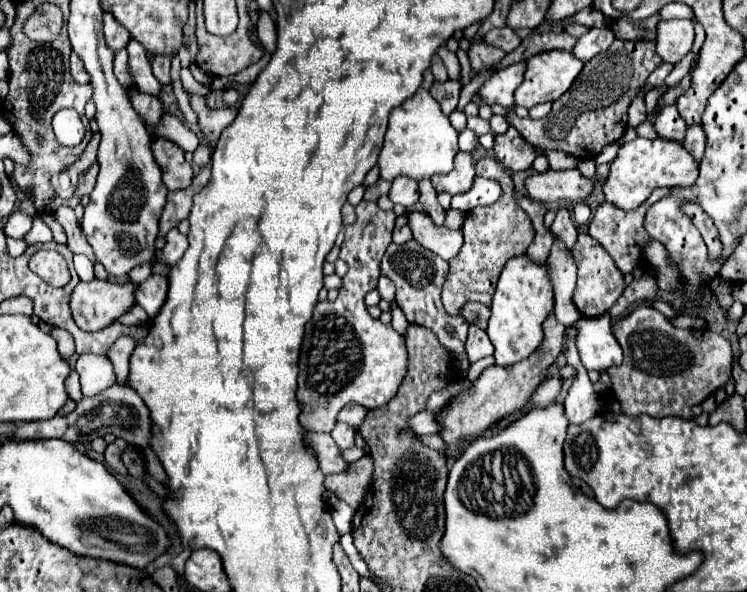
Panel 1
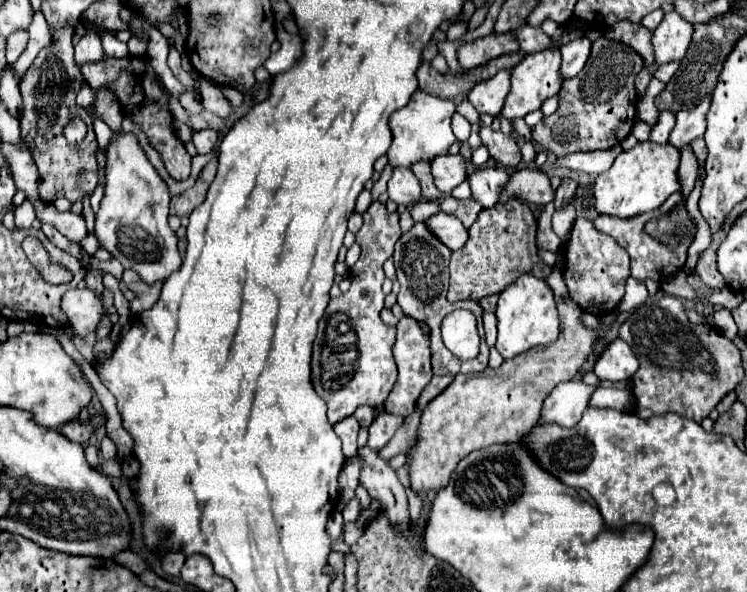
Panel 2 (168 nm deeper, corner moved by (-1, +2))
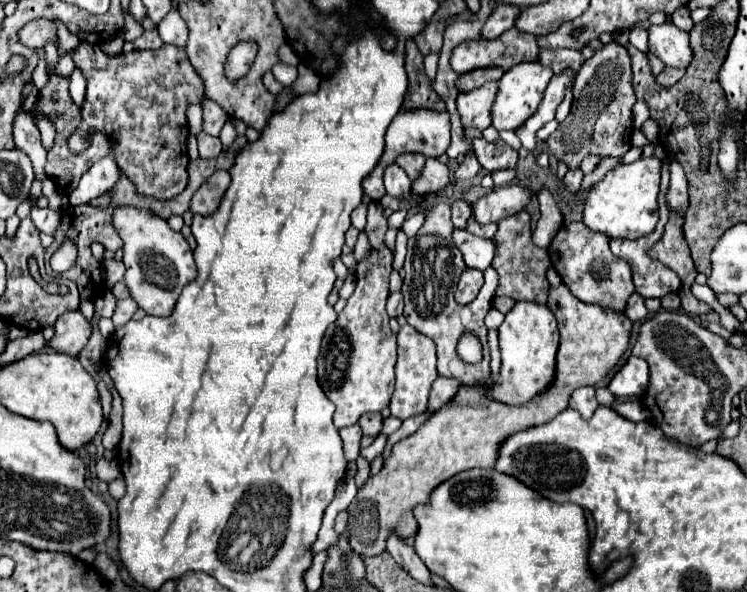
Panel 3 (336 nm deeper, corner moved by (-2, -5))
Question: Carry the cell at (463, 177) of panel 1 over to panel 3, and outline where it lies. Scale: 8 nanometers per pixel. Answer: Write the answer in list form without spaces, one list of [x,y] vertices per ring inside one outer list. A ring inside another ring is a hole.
[[[427,158],[421,178],[413,182],[413,192],[415,194],[439,194],[439,192],[445,192],[449,182],[451,182],[451,174],[449,174],[447,164],[441,164],[437,158]]]

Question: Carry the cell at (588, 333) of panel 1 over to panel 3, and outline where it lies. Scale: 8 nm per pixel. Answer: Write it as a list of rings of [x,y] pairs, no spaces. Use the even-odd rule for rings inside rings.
[[[629,356],[629,360],[621,366],[621,370],[609,382],[609,390],[615,396],[643,396],[647,390],[649,366],[643,358]]]

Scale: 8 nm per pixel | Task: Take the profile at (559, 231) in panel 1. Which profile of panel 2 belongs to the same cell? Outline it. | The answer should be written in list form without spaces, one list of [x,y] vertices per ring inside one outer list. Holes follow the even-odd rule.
[[[562,179],[560,187],[556,189],[556,207],[562,207],[564,203],[568,203],[568,199],[572,199],[576,189],[578,189],[578,183],[574,179]]]

